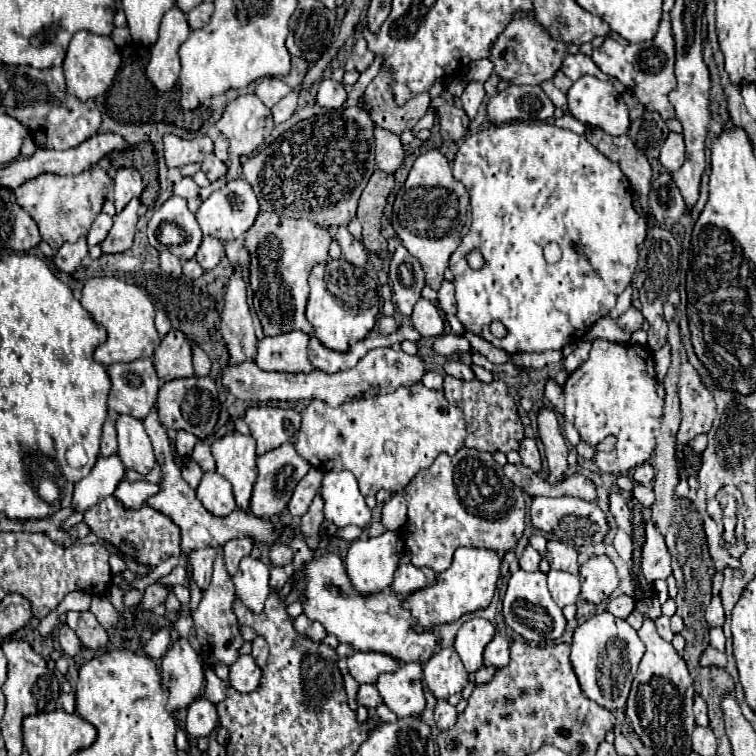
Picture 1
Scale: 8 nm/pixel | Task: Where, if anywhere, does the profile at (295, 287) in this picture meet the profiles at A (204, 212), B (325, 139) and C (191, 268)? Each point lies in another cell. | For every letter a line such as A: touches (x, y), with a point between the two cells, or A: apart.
A: touches (250, 226)
B: touches (297, 218)
C: apart

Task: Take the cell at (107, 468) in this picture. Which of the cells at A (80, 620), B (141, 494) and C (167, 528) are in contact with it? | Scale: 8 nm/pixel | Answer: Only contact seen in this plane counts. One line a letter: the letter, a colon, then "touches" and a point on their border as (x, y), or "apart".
A: apart
B: touches (116, 486)
C: touches (98, 502)

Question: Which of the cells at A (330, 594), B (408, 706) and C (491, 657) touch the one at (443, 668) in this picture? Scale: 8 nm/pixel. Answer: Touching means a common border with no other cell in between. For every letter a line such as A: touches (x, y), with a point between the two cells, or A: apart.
A: touches (431, 657)
B: touches (421, 677)
C: apart

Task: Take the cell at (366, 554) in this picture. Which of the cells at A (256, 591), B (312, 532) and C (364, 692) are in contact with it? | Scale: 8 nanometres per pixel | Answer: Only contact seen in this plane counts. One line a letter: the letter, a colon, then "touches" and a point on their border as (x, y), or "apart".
A: apart
B: apart
C: apart

